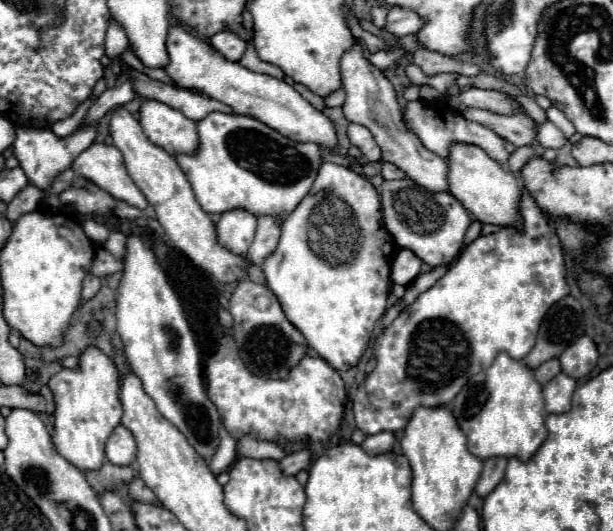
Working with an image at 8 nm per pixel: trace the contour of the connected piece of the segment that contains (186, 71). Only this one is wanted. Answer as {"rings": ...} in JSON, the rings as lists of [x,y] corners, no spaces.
{"rings":[[[173,25],[167,35],[167,53],[169,63],[165,65],[165,73],[171,81],[181,89],[197,89],[233,109],[233,113],[249,115],[291,141],[297,143],[317,143],[321,149],[337,149],[337,133],[333,123],[317,111],[309,101],[305,101],[289,83],[279,81],[275,77],[253,73],[245,69],[237,61],[225,59],[219,51],[215,51],[207,41],[195,37],[187,27]]]}

